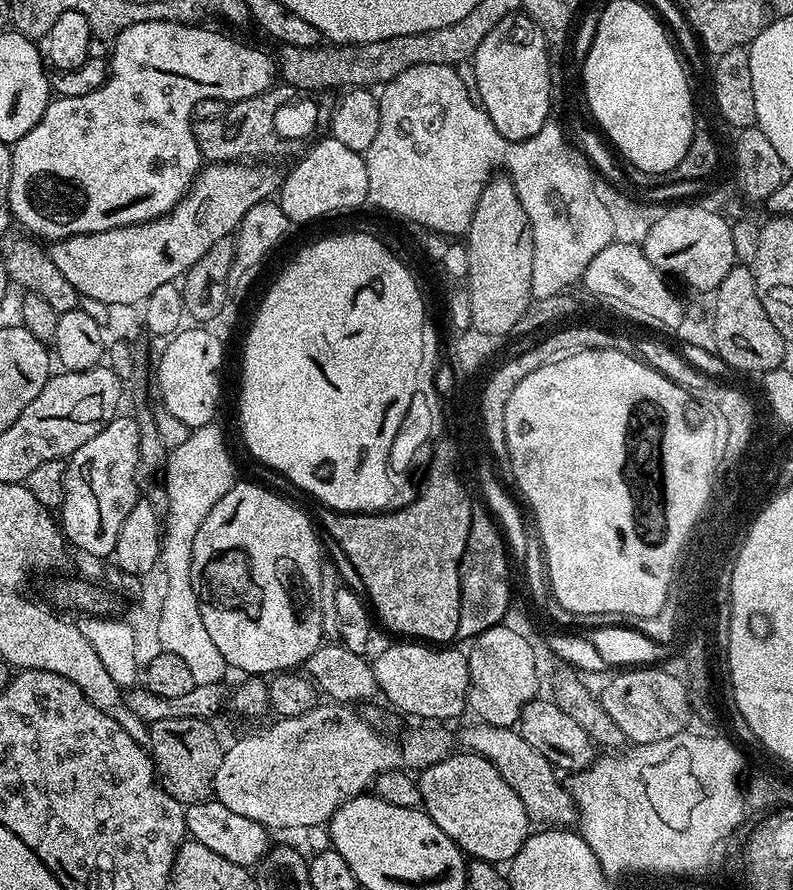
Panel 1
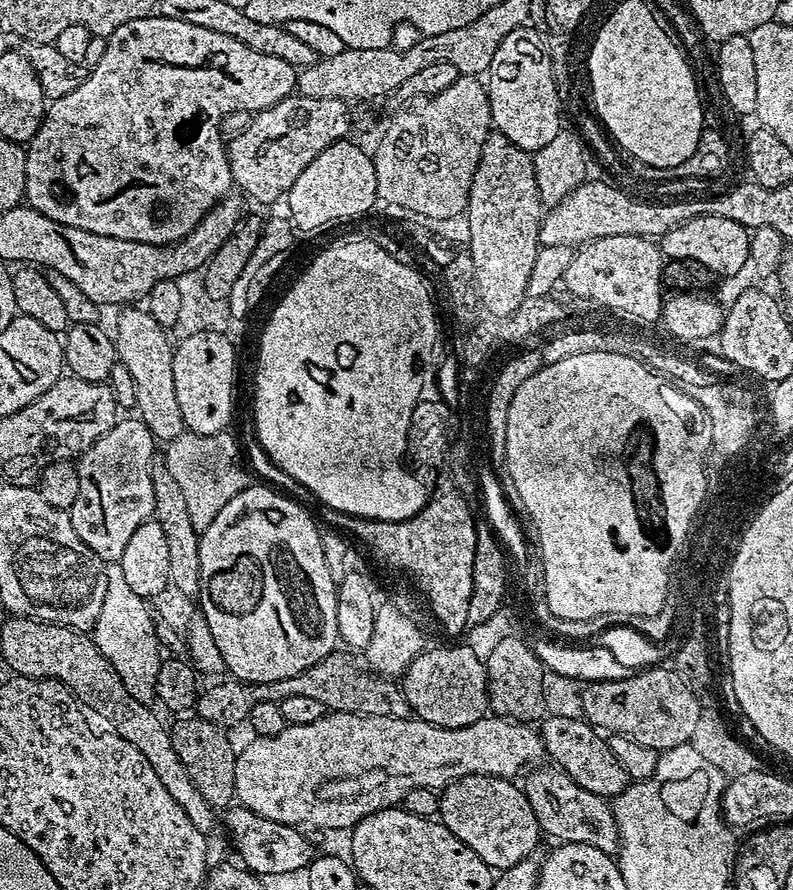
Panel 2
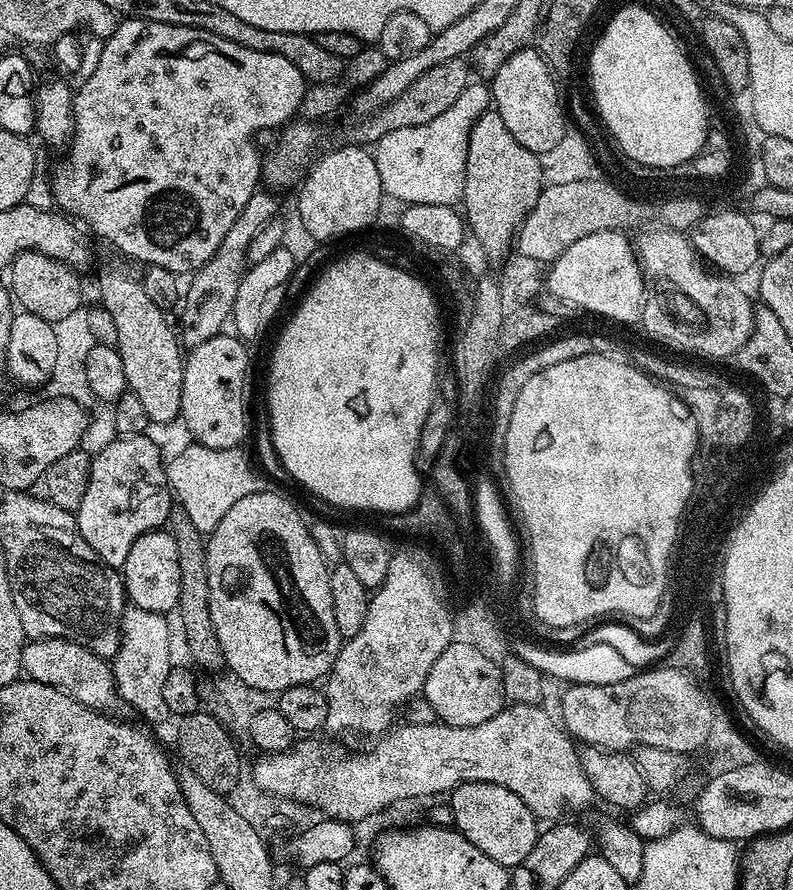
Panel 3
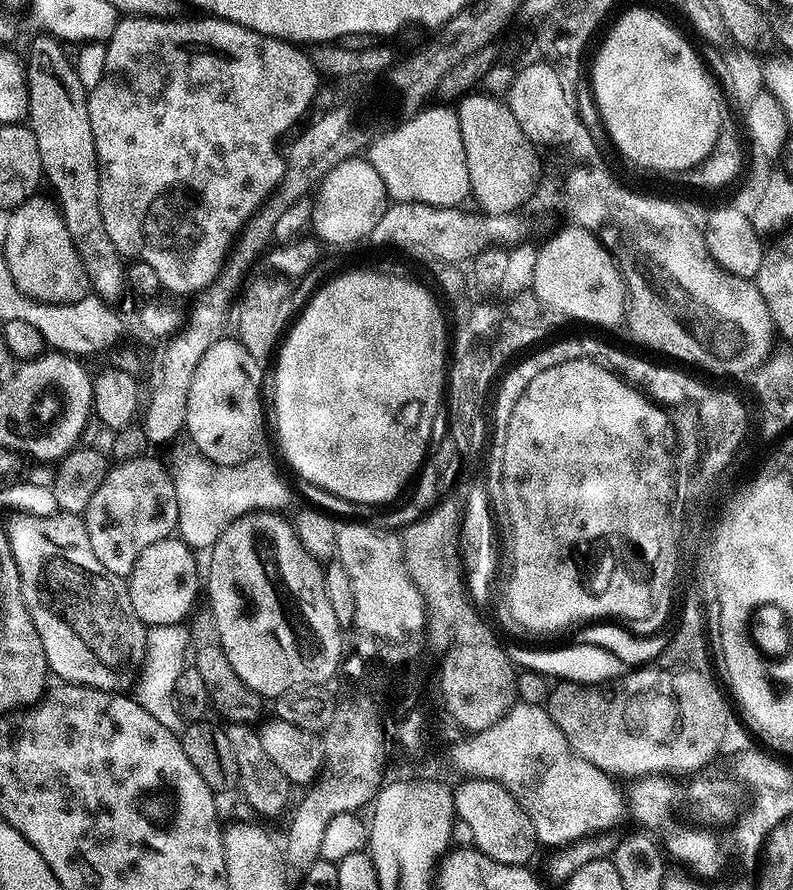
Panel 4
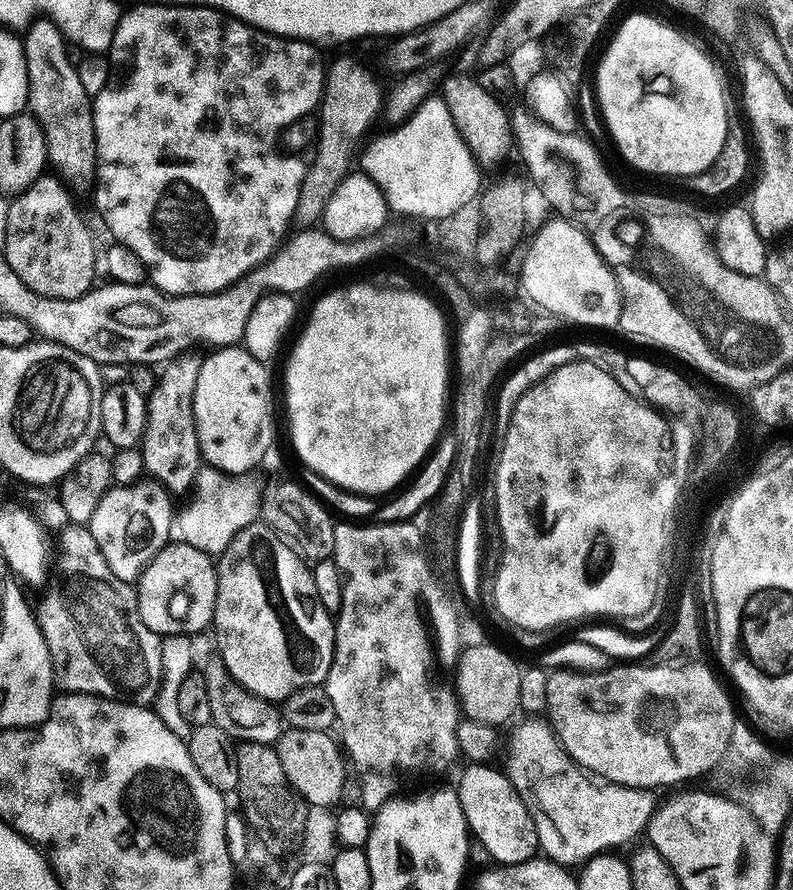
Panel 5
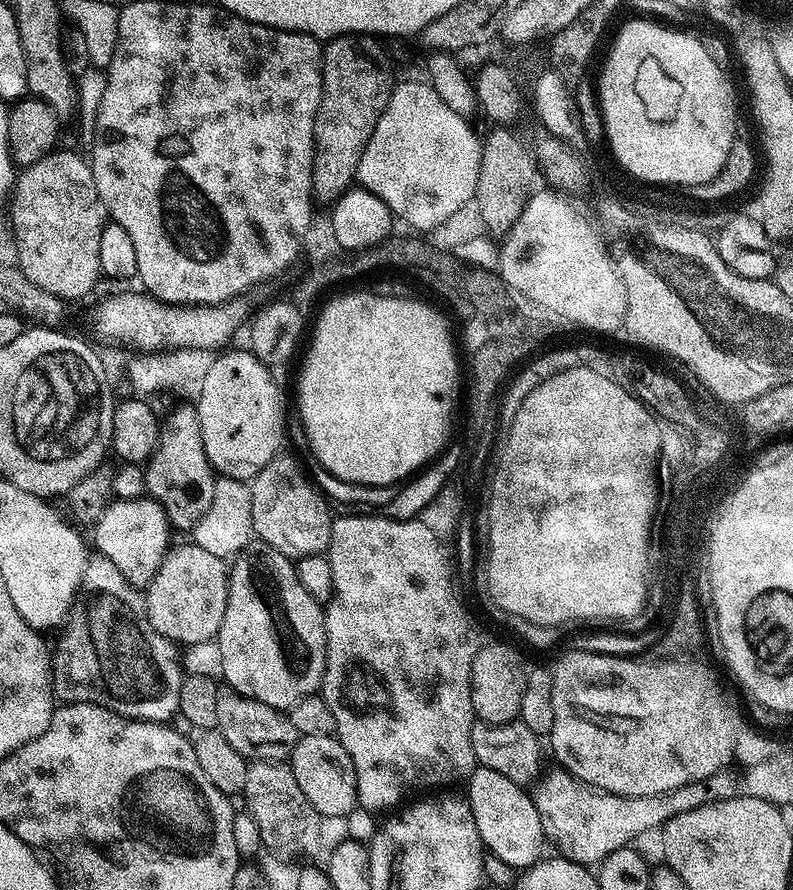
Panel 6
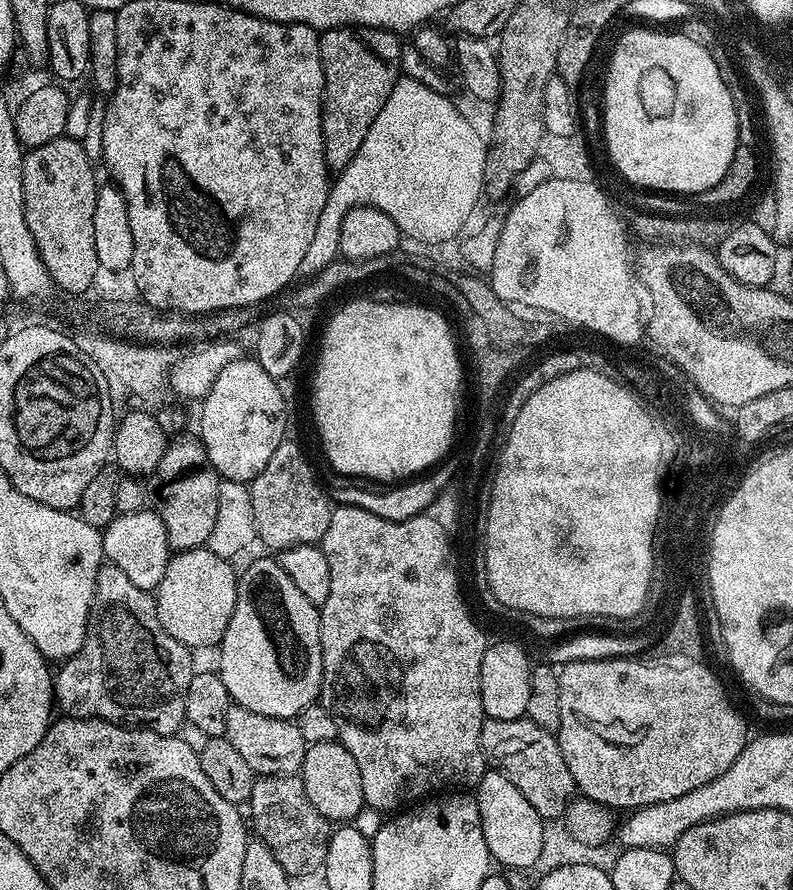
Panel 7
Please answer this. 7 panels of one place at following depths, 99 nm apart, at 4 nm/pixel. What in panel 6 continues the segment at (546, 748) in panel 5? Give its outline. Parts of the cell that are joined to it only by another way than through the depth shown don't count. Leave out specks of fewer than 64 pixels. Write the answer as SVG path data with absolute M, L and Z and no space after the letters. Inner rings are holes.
M559 766L553 769L553 772L545 771L535 781L530 795L536 803L545 837L550 841L551 847L553 844L556 847L553 849L559 855L567 856L576 864L585 866L599 865L600 861L614 854L614 850L629 847L636 842L632 840L646 835L647 832L655 833L663 829L666 821L686 810L741 796L744 789L741 775L732 766L710 774L710 778L704 781L690 782L686 786L678 786L672 792L653 796L619 796L613 792L602 792L599 788L593 788L591 784L577 780Z

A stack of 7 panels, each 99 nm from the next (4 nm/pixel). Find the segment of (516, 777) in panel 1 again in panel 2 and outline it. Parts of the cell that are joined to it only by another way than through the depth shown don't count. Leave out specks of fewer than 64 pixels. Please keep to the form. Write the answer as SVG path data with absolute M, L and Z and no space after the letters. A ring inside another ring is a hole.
M557 766L540 767L533 767L523 777L522 787L530 802L530 810L534 810L534 818L538 818L541 833L545 837L553 836L556 842L585 844L609 854L619 853L620 831L616 826L611 803L578 786L574 778L568 777L563 769Z

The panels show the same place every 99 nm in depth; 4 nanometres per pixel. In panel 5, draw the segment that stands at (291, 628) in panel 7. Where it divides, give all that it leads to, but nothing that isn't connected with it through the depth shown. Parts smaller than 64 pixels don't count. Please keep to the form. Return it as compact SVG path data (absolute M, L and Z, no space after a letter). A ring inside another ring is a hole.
M257 522L246 526L233 538L230 546L226 546L226 550L220 553L218 559L215 561L215 566L218 594L216 595L216 605L214 606L211 627L214 629L216 635L216 647L219 659L224 661L226 670L230 670L233 678L242 686L246 686L246 690L258 694L263 700L273 702L283 702L287 696L294 694L294 690L315 688L323 685L324 679L327 678L328 671L332 665L332 659L334 658L336 621L333 613L329 612L328 607L318 598L318 586L314 584L309 561L287 539L277 533L271 525L265 522Z

